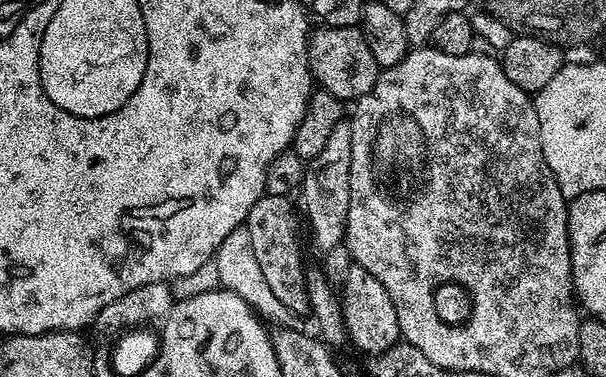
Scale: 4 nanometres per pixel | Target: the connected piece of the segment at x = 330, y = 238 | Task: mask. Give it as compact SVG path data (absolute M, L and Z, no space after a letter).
M343 122L332 130L324 150L309 161L306 176L302 180L300 197L306 206L306 216L310 222L310 236L322 252L330 252L346 239L348 222L348 202L350 201L350 175L352 174L352 130Z

